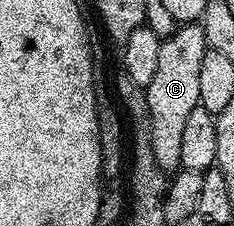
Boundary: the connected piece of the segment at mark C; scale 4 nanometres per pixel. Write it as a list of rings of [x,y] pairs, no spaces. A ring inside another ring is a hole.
[[[193,21],[177,26],[176,31],[161,42],[158,49],[158,65],[150,85],[146,89],[150,109],[150,137],[154,149],[154,161],[166,173],[181,170],[182,133],[190,112],[200,106],[198,76],[202,70],[202,57],[209,50],[204,28]]]

